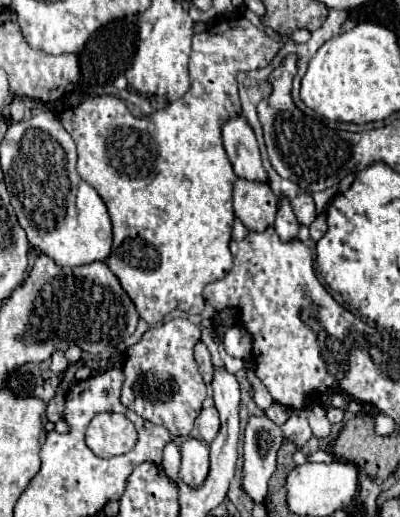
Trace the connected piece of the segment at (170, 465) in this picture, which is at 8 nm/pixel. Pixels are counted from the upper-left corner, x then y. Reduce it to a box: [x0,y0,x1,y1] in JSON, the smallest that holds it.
[161,443,181,481]

